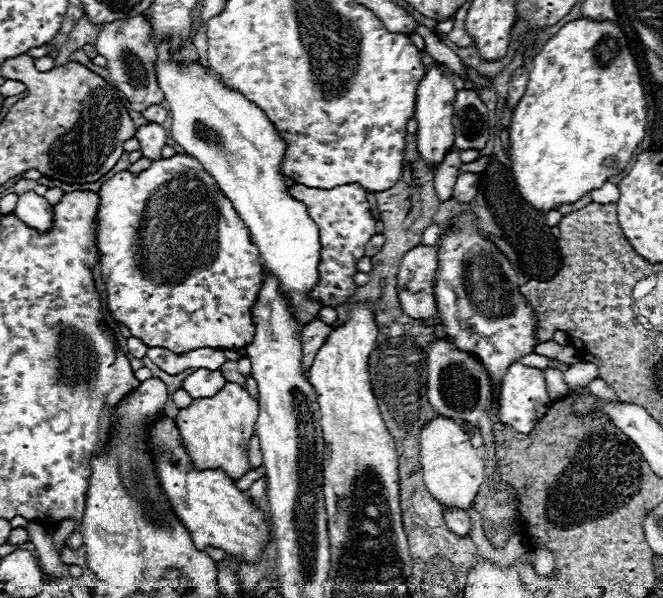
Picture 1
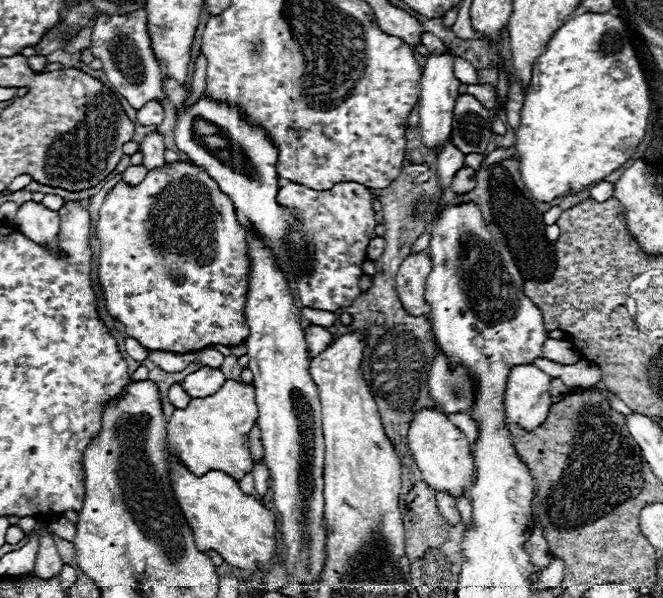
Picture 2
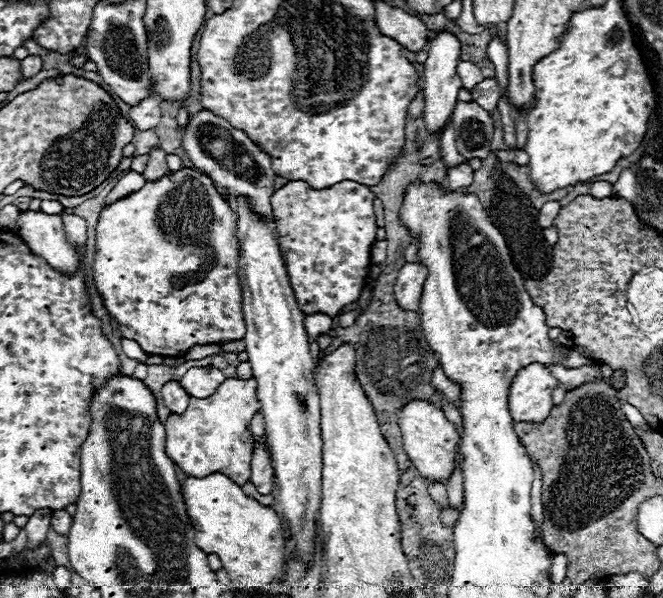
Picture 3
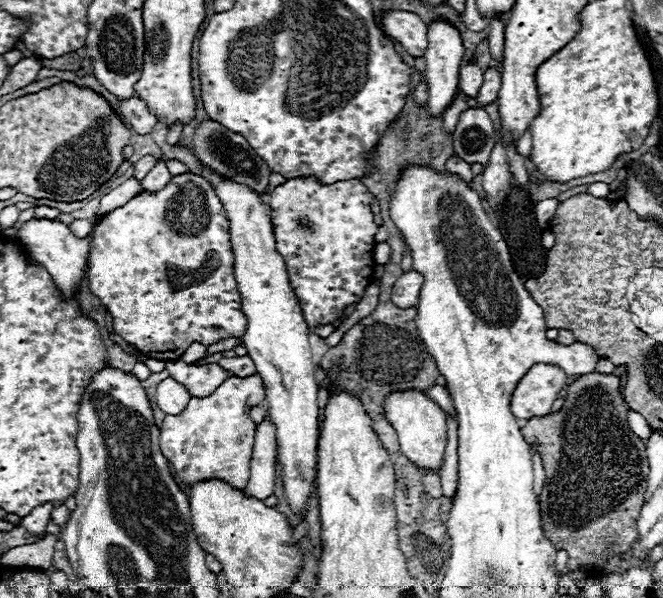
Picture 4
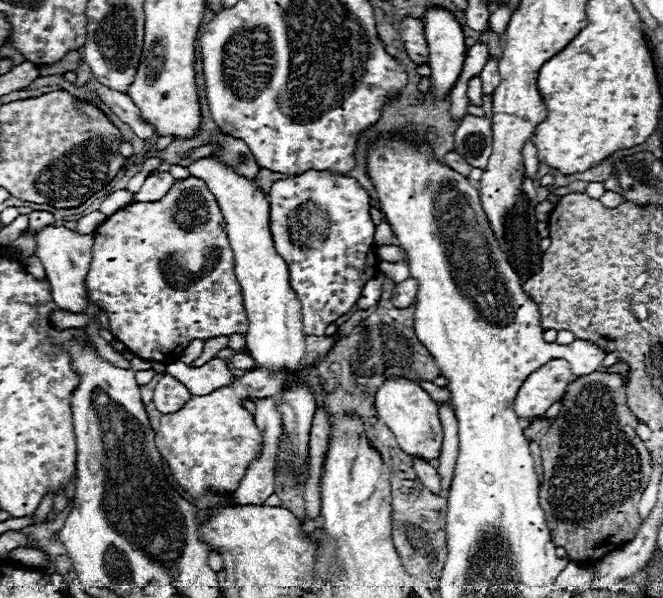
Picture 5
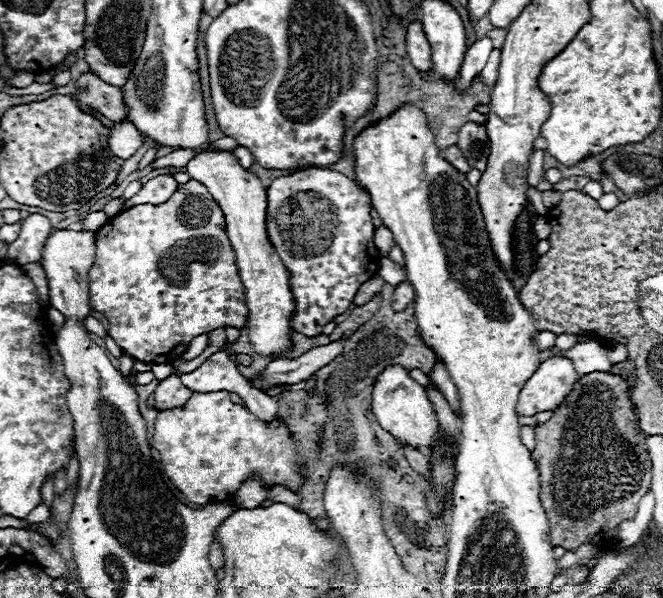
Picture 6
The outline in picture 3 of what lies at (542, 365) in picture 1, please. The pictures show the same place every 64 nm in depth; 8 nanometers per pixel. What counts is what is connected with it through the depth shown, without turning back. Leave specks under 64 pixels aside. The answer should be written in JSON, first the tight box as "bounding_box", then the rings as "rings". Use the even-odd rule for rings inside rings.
{"bounding_box":[548,364,600,390],"rings":[[[548,364],[548,368],[554,370],[554,376],[556,376],[568,390],[574,388],[574,386],[584,384],[586,380],[592,380],[592,378],[598,378],[598,376],[600,376],[600,372],[598,372],[596,366],[592,366],[592,368],[586,366],[586,370],[566,370],[566,368],[562,368],[562,366],[552,366],[552,364]]]}

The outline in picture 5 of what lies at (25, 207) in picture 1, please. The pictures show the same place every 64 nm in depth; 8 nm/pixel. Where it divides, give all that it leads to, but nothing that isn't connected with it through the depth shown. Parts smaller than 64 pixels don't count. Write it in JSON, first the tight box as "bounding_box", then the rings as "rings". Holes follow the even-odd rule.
{"bounding_box":[36,226,94,314],"rings":[[[46,226],[38,238],[36,238],[36,256],[46,268],[46,276],[50,282],[52,300],[56,306],[64,312],[80,314],[88,306],[88,292],[86,292],[86,274],[92,262],[92,246],[94,236],[92,234],[78,234],[74,230],[68,230],[64,226]]]}

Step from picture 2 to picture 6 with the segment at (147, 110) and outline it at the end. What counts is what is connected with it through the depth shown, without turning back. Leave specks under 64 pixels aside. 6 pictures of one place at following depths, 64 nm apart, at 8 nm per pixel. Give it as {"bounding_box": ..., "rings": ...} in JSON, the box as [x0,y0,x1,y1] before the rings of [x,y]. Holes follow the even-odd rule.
{"bounding_box":[74,72,126,120],"rings":[[[86,72],[76,78],[74,96],[82,106],[90,112],[98,112],[110,120],[126,120],[124,104],[122,104],[122,90],[104,82],[98,74]]]}

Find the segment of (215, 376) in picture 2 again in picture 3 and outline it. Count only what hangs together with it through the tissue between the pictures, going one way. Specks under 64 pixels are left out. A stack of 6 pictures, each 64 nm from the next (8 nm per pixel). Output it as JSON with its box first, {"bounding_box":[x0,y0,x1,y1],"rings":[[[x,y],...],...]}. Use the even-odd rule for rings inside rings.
{"bounding_box":[180,366,226,398],"rings":[[[206,366],[206,368],[190,368],[182,378],[180,378],[180,386],[196,398],[206,398],[210,394],[216,392],[216,388],[226,380],[226,376],[222,374],[222,370],[214,368],[214,366]]]}

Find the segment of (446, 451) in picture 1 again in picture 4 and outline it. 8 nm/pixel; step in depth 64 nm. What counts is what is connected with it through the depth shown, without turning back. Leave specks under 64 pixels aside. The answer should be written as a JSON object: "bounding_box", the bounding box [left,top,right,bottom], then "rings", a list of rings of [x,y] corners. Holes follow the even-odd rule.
{"bounding_box":[384,388,446,470],"rings":[[[414,388],[396,390],[384,400],[384,416],[394,426],[400,450],[402,454],[406,454],[406,458],[410,458],[418,468],[438,470],[442,466],[446,448],[446,418],[436,402],[432,402],[424,392],[418,392]]]}

